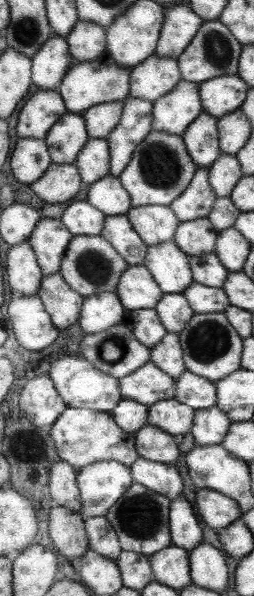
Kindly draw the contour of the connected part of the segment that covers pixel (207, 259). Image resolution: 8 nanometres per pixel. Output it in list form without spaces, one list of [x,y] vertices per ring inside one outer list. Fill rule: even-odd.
[[[213,252],[189,257],[188,262],[192,281],[202,286],[221,289],[226,275],[229,274]]]

